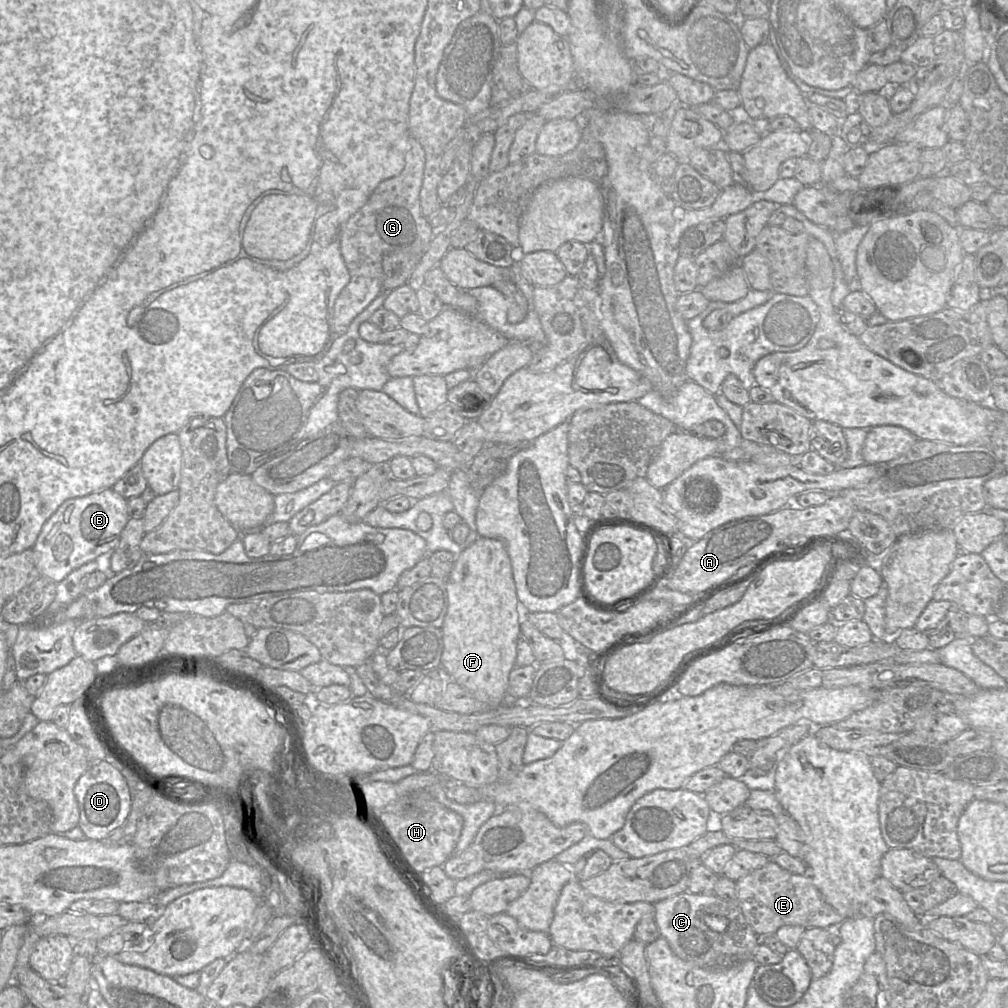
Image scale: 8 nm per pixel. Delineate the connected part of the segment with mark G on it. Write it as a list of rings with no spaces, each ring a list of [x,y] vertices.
[[[410,136],[403,170],[398,175],[380,182],[343,228],[340,250],[350,280],[334,304],[334,329],[339,336],[347,332],[354,318],[382,292],[383,256],[393,252],[424,254],[429,246],[434,229],[429,224],[429,219],[423,215],[420,206],[425,159],[423,147]]]

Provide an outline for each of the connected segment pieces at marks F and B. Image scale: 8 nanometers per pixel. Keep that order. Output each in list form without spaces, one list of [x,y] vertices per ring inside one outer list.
[[[479,537],[456,556],[446,579],[446,590],[448,609],[441,627],[444,644],[441,666],[456,683],[468,689],[478,700],[488,706],[499,706],[505,703],[509,674],[516,666],[521,616],[529,612],[517,597],[511,562],[504,543],[498,539]]]
[[[112,488],[64,501],[43,525],[32,548],[34,551],[34,563],[40,576],[48,577],[59,583],[73,570],[97,559],[102,554],[109,554],[117,547],[120,534],[128,520],[127,499],[117,494]]]

